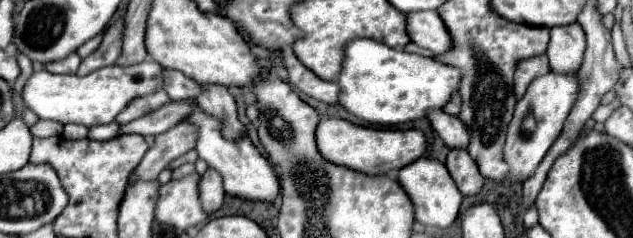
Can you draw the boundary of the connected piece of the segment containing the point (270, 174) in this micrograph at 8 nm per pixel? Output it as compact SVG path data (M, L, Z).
M198 106L194 108L194 114L190 114L188 122L200 126L200 136L196 142L198 156L202 160L206 160L208 166L214 166L222 174L224 190L228 196L236 196L242 200L254 200L254 202L274 202L278 198L280 186L274 176L274 170L248 138L244 138L242 142L224 140L220 134L220 122L216 118L210 118L208 114L204 114Z

